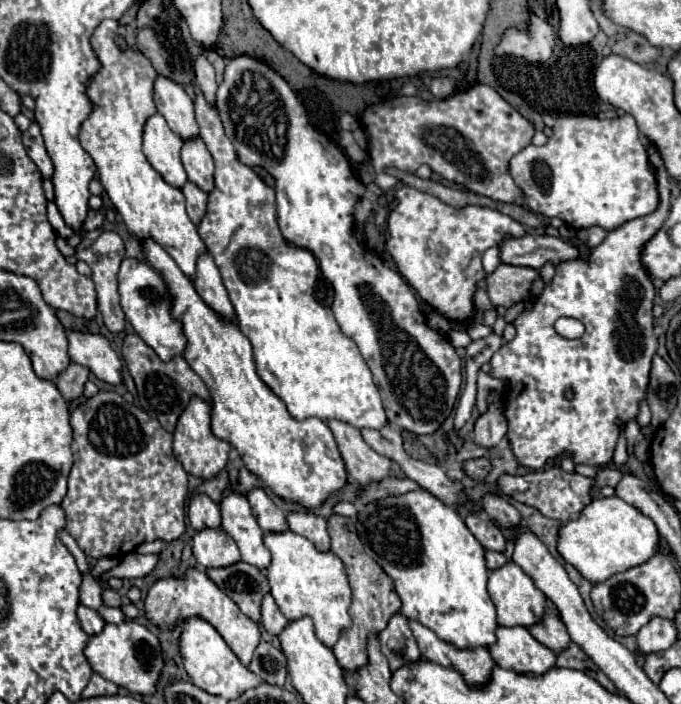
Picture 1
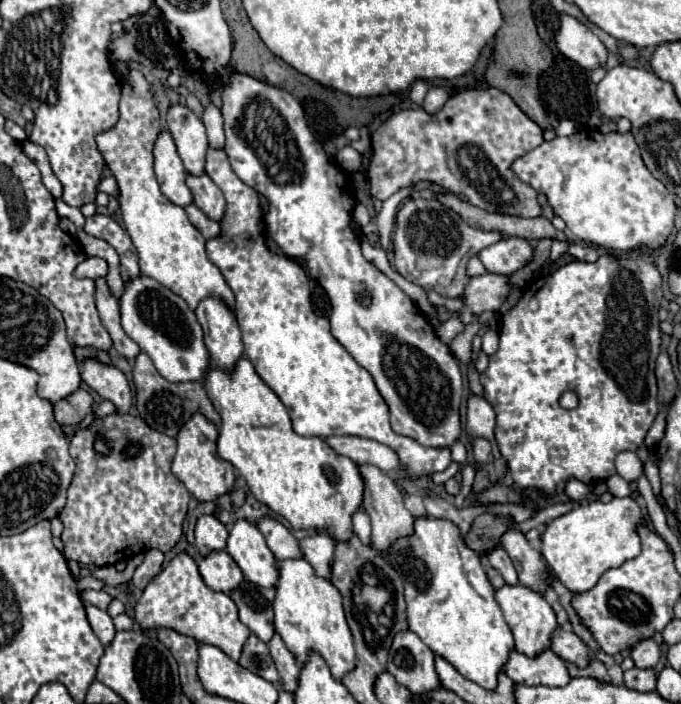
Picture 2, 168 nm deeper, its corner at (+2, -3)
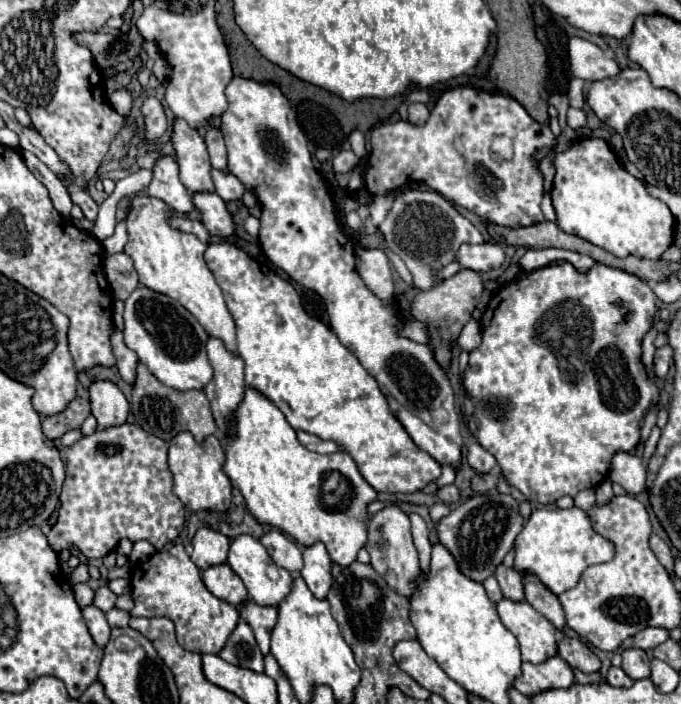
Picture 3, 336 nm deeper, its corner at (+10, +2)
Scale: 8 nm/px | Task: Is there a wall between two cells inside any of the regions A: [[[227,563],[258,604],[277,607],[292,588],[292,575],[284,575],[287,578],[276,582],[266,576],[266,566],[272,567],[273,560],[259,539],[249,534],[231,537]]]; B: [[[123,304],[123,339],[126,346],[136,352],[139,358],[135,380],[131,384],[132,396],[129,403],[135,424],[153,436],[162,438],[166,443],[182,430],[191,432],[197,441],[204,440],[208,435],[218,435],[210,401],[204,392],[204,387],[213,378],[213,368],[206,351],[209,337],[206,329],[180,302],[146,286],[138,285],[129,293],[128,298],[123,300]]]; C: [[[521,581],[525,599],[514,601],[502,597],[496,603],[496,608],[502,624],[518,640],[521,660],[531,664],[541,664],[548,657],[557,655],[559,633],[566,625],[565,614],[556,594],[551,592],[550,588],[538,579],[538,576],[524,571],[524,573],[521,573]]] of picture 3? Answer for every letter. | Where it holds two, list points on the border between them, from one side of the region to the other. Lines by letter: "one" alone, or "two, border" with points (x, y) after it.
A: one
B: two, border (139, 362), (141, 361), (163, 383), (171, 387), (181, 390), (203, 389)
C: two, border (525, 598), (553, 625), (558, 633)

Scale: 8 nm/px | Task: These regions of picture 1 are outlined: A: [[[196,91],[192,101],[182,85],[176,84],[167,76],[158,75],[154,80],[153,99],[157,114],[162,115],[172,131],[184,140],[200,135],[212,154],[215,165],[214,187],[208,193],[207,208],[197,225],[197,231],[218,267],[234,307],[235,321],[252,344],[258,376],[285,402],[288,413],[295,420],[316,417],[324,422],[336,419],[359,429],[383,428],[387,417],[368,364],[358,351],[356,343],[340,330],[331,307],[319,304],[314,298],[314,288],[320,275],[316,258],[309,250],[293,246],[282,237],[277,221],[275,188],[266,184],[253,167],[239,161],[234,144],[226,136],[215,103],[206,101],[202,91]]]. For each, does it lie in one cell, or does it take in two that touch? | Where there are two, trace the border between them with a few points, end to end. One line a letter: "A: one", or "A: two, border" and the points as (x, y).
A: two, border (193, 101), (194, 118), (199, 134)

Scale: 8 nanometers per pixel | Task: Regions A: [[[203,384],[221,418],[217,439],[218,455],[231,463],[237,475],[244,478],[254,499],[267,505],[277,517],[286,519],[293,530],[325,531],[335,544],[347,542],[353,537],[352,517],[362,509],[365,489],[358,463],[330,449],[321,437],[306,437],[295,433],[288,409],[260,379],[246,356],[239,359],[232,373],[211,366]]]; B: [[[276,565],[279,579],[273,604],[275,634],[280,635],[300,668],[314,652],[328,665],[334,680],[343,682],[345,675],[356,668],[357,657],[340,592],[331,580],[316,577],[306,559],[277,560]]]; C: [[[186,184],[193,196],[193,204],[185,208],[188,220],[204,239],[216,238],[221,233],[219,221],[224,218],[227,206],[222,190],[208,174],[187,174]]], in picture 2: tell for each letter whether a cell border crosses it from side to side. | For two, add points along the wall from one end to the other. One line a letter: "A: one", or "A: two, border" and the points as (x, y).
A: one
B: one
C: two, border (193, 204), (206, 214), (218, 222)

